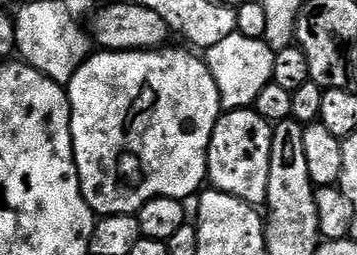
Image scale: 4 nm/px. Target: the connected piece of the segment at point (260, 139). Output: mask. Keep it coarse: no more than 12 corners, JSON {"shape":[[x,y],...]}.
{"shape":[[225,111],[211,133],[212,190],[260,208],[274,124]]}

